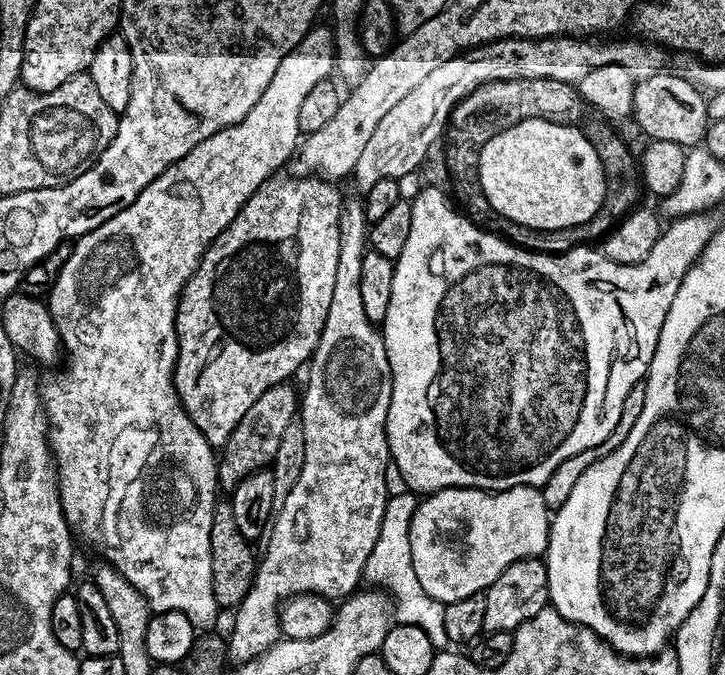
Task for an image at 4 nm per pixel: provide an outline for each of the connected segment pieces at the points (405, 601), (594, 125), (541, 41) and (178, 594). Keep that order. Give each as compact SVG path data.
M400 490L400 493L393 493L389 497L378 540L374 542L374 549L366 560L363 581L371 587L384 589L394 599L393 617L397 623L418 626L425 631L435 651L445 651L450 642L443 625L444 604L424 591L410 555L410 522L413 521L419 501L419 497L410 490Z
M592 114L585 115L582 120L583 131L587 133L593 146L596 147L596 153L604 167L606 194L602 198L602 206L598 206L598 214L594 214L594 218L590 218L590 222L582 222L578 226L570 226L562 230L534 230L530 226L522 226L518 222L504 220L502 226L508 231L506 233L508 243L516 245L517 248L524 248L528 252L549 254L568 252L574 247L574 242L596 242L607 236L629 212L637 207L636 199L639 198L640 192L642 193L638 156L635 151L631 152L628 149L627 142L611 127L615 128L607 119L597 119Z
M571 35L553 36L551 38L505 38L482 44L478 48L469 48L459 56L442 62L442 66L429 74L421 84L414 86L374 130L370 142L362 149L358 157L354 181L361 193L370 190L374 182L382 178L397 180L404 174L417 171L424 160L430 142L445 135L448 117L460 101L467 98L476 88L483 84L499 80L517 80L518 78L554 78L578 82L594 66L626 66L637 80L650 78L655 72L665 71L663 47L652 42L636 40L612 40L609 44L591 44L588 38L573 38Z
M314 26L302 38L302 42L292 52L286 53L278 70L274 70L274 78L270 78L270 86L262 90L262 98L254 102L254 110L242 118L242 122L231 124L218 134L206 138L190 154L181 160L175 160L130 206L114 214L102 226L90 230L85 236L77 236L71 245L72 253L63 257L60 270L56 273L51 288L46 292L46 303L52 312L52 321L60 335L63 351L68 356L68 369L60 372L49 384L42 388L42 403L47 423L50 425L50 447L56 466L56 486L60 489L60 505L64 516L68 519L69 528L80 532L88 540L96 540L96 548L101 552L103 559L113 568L123 574L126 582L134 586L146 598L149 608L157 612L181 612L190 618L190 622L197 630L208 630L213 627L218 613L218 605L214 598L212 585L212 571L210 570L210 526L212 515L216 513L218 503L218 456L214 445L205 438L202 430L188 417L184 405L180 403L180 396L176 392L176 383L172 381L172 373L176 371L176 355L178 342L176 341L176 307L180 301L180 291L184 284L196 273L196 267L204 256L205 250L234 222L234 218L242 210L242 206L259 188L271 180L273 175L281 171L280 168L291 161L298 148L298 141L302 133L298 126L298 110L302 110L302 102L306 102L306 94L314 90L318 82L329 79L334 72L334 41L331 27Z

